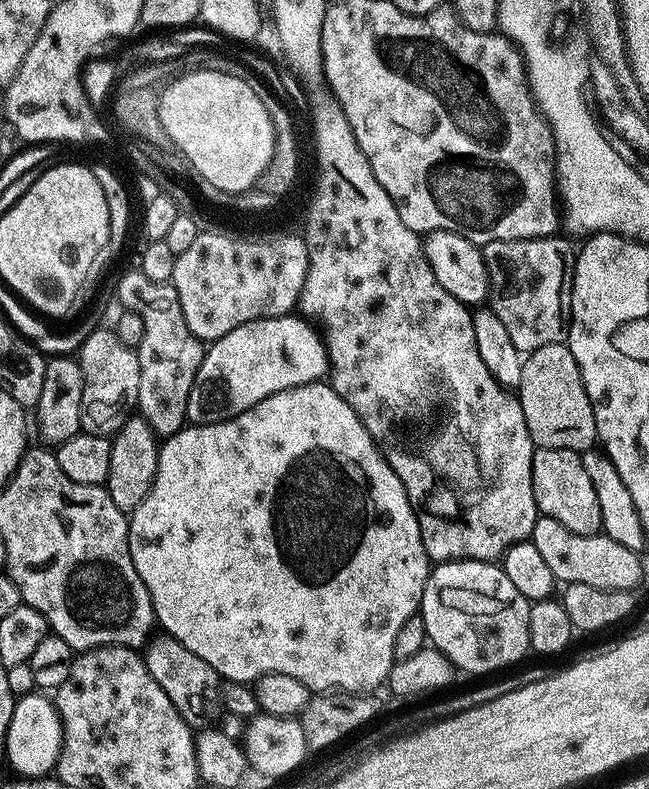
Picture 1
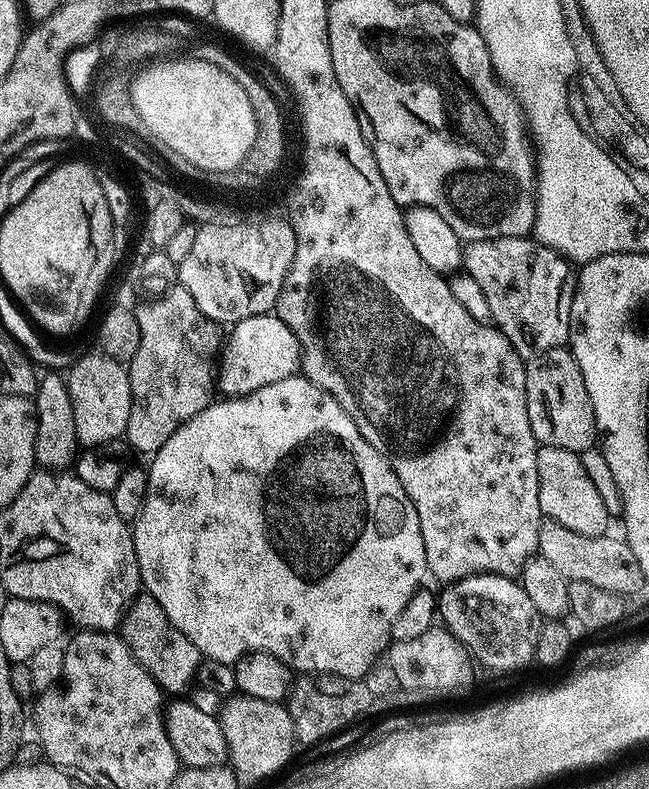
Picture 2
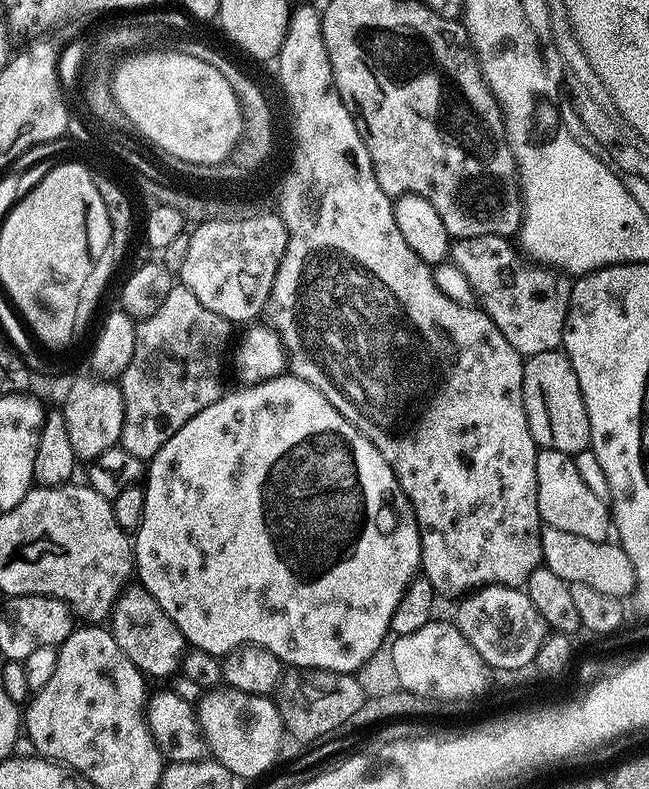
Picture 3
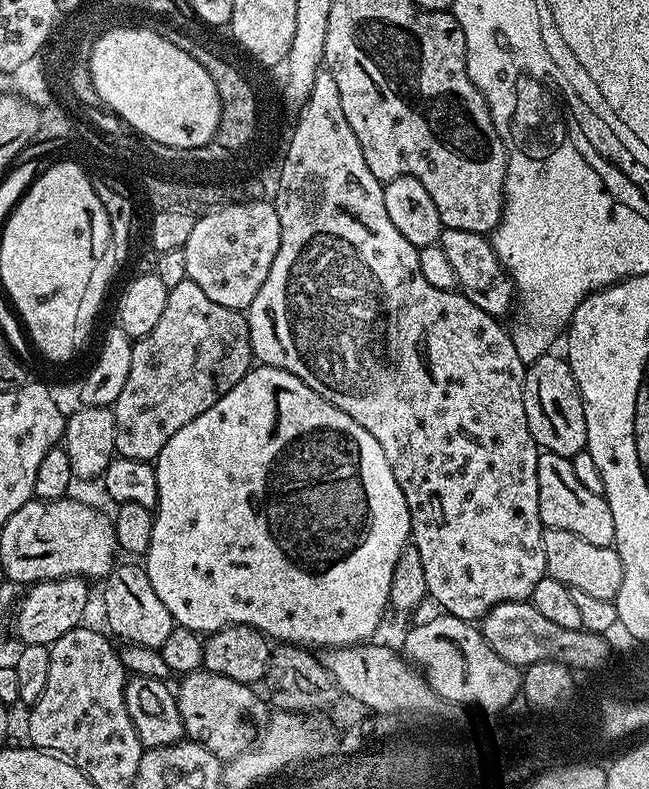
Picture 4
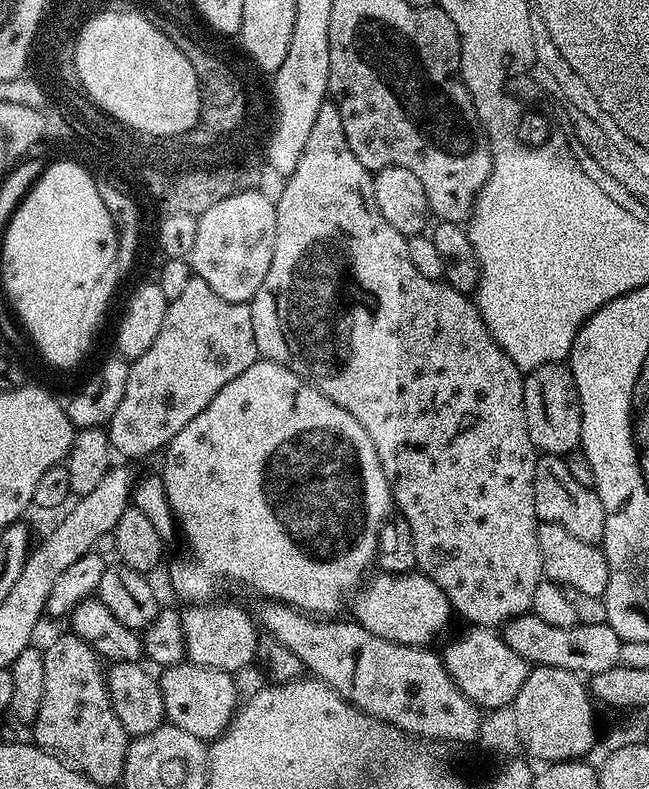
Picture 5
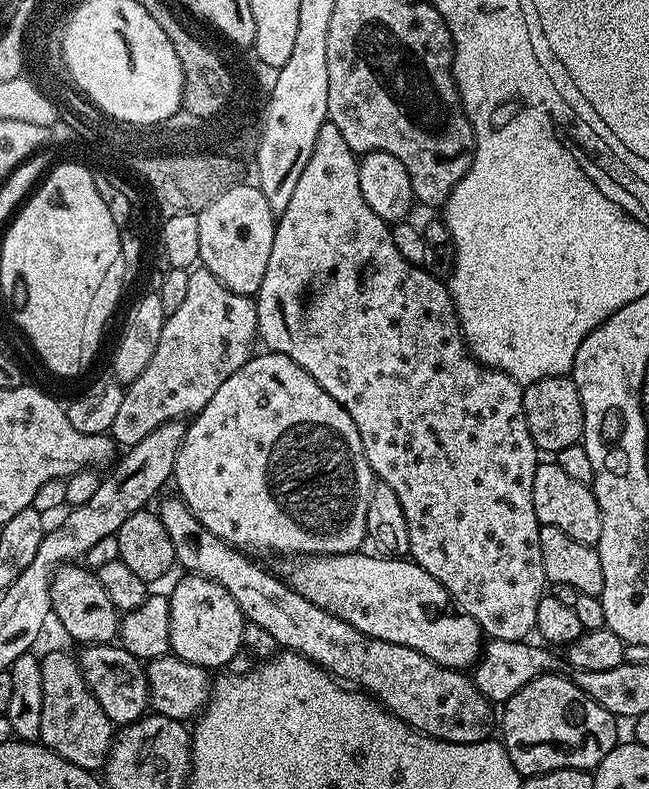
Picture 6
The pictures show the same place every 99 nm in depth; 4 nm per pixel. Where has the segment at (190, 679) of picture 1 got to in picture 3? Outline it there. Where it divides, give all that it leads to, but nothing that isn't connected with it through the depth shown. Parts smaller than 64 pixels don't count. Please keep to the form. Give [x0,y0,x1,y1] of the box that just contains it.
[110,582,186,678]

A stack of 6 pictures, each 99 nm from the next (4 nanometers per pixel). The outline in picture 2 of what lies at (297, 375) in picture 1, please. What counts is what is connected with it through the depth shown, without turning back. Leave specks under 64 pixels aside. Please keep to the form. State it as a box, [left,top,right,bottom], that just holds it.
[218,315,301,397]

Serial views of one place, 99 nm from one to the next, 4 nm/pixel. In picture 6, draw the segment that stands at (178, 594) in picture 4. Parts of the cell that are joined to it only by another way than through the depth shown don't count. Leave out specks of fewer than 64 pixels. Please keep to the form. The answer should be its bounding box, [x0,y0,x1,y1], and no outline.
[174,351,374,556]

